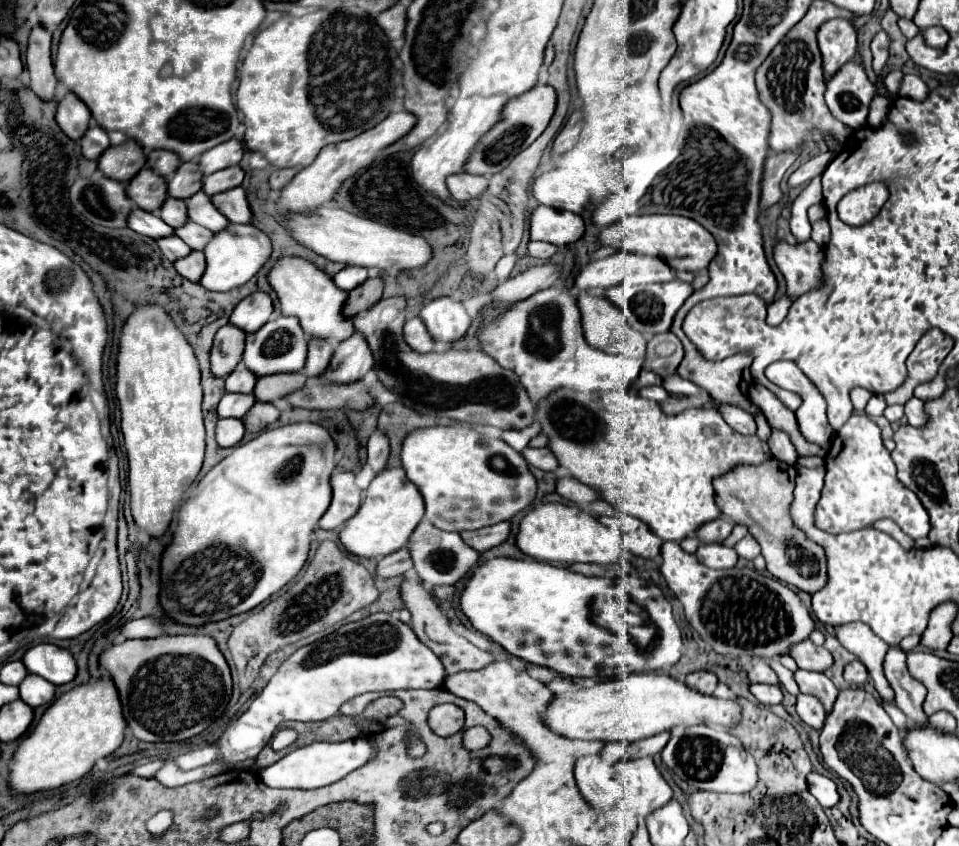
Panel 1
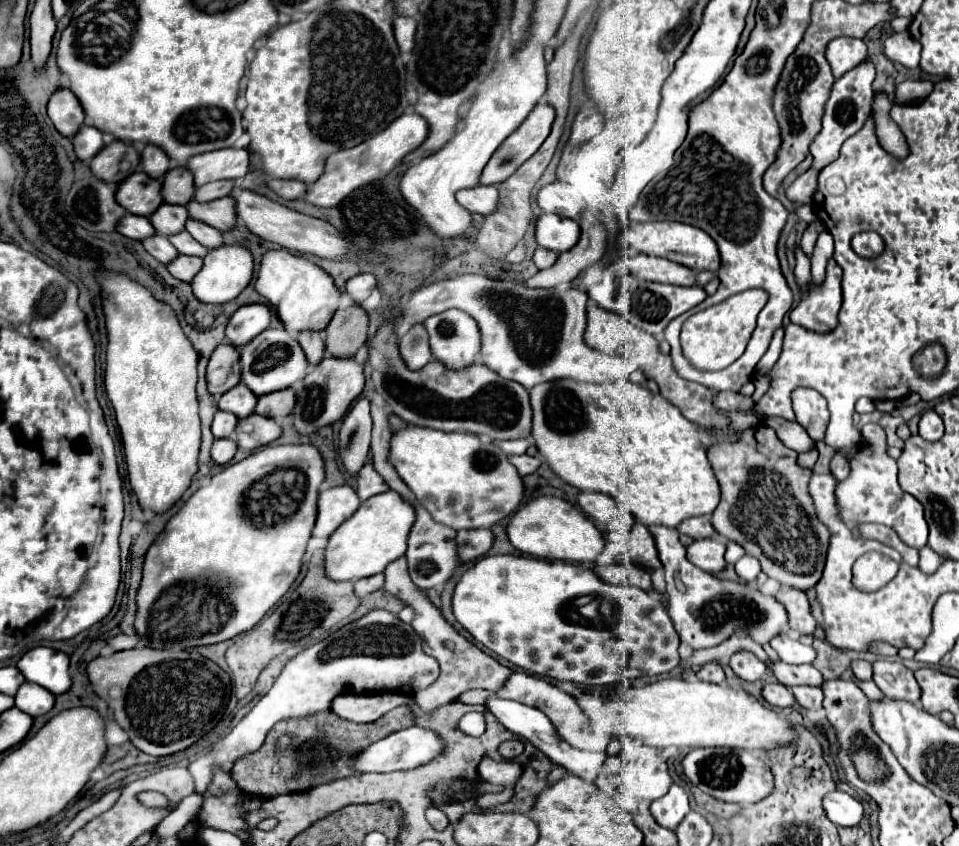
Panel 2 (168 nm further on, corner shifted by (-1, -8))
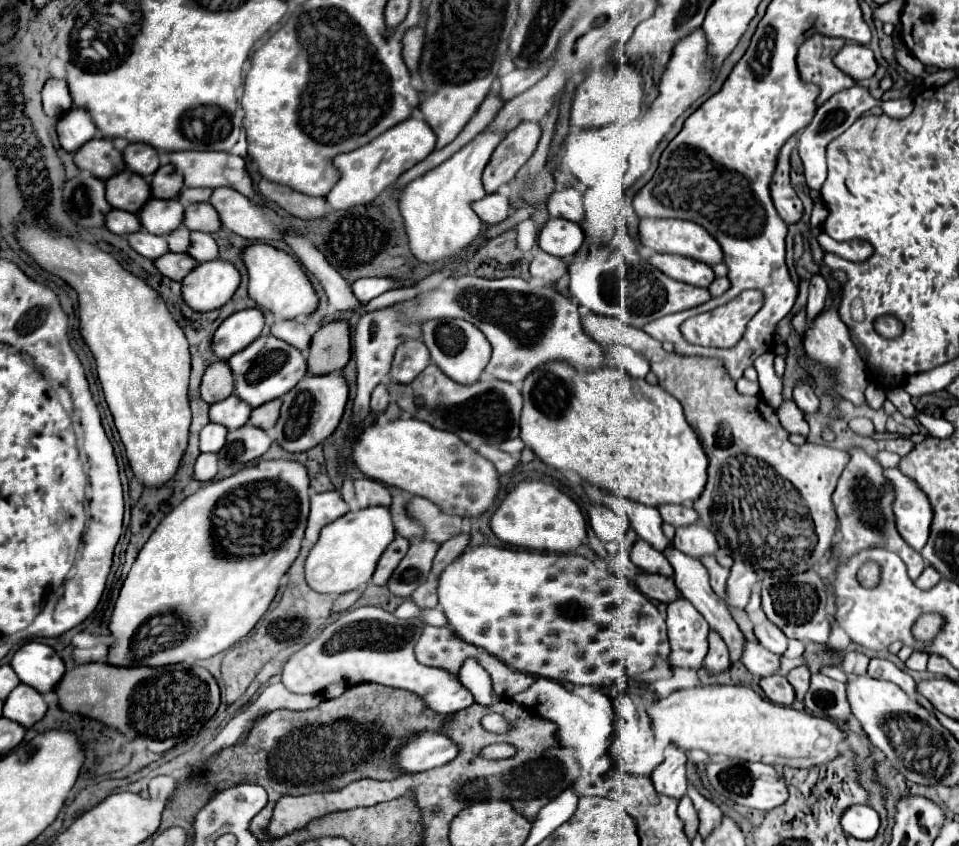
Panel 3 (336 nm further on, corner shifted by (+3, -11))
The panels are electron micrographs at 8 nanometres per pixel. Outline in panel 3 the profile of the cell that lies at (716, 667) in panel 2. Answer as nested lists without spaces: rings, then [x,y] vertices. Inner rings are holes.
[[[711,631],[709,635],[709,653],[703,661],[703,667],[707,669],[709,675],[715,675],[715,673],[723,673],[729,669],[729,651],[727,651],[727,645],[723,643],[723,639]]]

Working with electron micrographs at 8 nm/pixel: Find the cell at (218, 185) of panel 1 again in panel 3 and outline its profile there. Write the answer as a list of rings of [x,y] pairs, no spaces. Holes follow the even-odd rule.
[[[183,189],[177,199],[179,199],[183,205],[189,205],[189,203],[203,203],[203,201],[209,201],[211,193],[213,193],[211,189]]]

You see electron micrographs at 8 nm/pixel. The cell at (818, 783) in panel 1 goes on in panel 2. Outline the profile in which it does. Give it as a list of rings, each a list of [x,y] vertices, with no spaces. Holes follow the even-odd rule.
[[[839,790],[831,792],[831,796],[825,796],[823,806],[831,822],[837,826],[859,826],[865,814],[865,808],[857,798]]]

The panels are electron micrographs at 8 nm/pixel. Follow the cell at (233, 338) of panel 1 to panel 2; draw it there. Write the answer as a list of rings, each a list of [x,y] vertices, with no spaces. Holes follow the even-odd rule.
[[[221,344],[215,348],[209,360],[209,382],[207,390],[215,394],[225,394],[235,384],[241,382],[241,364],[239,352],[231,344]]]

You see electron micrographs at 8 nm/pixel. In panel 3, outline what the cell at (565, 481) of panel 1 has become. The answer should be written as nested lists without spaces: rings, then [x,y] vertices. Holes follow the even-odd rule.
[[[593,503],[589,509],[589,523],[595,531],[595,535],[601,541],[615,541],[615,539],[623,539],[627,529],[629,529],[629,519],[627,515],[617,515],[613,509],[601,505],[601,503]]]

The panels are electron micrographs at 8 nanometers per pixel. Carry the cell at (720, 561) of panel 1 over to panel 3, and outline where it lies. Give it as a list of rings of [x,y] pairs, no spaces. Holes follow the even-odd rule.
[[[701,523],[679,527],[673,539],[673,547],[677,551],[683,551],[685,555],[691,555],[693,559],[701,559],[705,555],[717,555],[719,551],[715,535],[711,535],[711,531],[707,531],[707,527],[703,527]]]

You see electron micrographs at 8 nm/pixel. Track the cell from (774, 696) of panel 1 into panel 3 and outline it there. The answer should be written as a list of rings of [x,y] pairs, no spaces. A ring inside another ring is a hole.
[[[779,669],[779,673],[773,675],[773,677],[763,677],[763,679],[759,681],[759,685],[761,685],[763,693],[767,695],[767,699],[773,701],[773,703],[777,703],[777,705],[789,707],[789,705],[795,701],[793,687],[789,685],[789,681],[787,681],[786,676],[781,673],[781,669]]]

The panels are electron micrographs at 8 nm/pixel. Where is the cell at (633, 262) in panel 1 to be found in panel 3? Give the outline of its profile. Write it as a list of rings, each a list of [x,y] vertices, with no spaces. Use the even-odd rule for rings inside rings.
[[[651,255],[649,263],[655,269],[663,271],[667,277],[687,283],[687,285],[709,287],[711,281],[715,279],[711,267],[689,257],[681,257],[681,255]]]

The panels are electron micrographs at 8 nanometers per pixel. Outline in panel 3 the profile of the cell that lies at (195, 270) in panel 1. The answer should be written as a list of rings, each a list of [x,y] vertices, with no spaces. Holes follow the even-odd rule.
[[[165,253],[163,257],[155,259],[155,267],[169,279],[173,281],[183,281],[187,273],[191,273],[195,267],[199,265],[199,261],[191,259],[191,255],[183,253],[183,255],[177,255],[177,253]]]

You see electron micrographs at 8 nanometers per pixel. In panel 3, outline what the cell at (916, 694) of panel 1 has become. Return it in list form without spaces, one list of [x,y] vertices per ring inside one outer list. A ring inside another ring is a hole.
[[[871,659],[869,663],[869,675],[873,679],[883,679],[883,681],[891,681],[897,683],[909,697],[915,699],[917,689],[915,689],[915,681],[911,675],[907,675],[905,671],[901,671],[899,667],[895,667],[891,661],[887,659]]]

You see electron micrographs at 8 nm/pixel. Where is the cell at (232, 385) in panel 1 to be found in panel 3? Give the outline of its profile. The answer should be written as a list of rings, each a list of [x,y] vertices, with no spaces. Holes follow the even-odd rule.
[[[235,393],[211,405],[211,411],[209,411],[209,419],[213,423],[225,425],[229,431],[243,427],[249,421],[249,415],[251,415],[251,407],[243,403]]]

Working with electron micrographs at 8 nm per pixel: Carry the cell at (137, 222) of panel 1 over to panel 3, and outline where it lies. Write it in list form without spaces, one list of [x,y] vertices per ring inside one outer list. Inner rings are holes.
[[[111,209],[107,213],[107,219],[105,219],[105,227],[115,233],[115,235],[131,235],[133,231],[141,231],[141,221],[137,215],[133,213],[127,213],[127,211],[119,211],[119,209]]]

